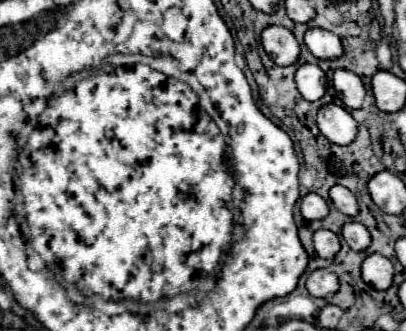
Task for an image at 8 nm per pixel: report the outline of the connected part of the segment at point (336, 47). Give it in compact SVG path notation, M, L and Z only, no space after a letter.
M312 28L306 32L304 42L306 42L308 50L320 60L338 60L344 56L344 48L342 48L340 38L328 30Z

